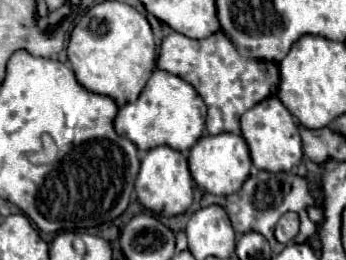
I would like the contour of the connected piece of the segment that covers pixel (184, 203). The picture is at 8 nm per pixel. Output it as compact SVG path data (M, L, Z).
M154 147L146 153L136 177L136 195L138 203L160 217L174 217L184 213L192 205L192 175L188 171L186 155L170 147Z

